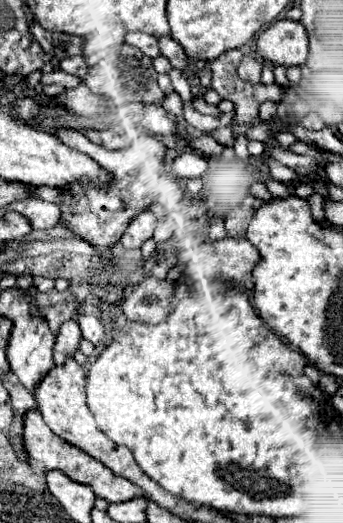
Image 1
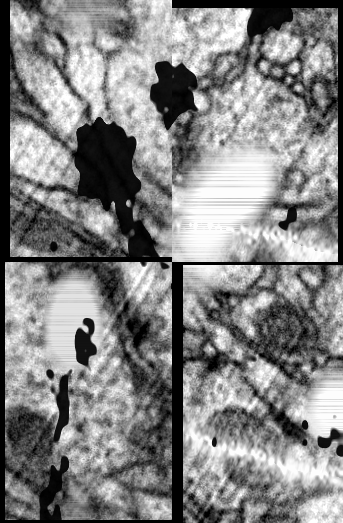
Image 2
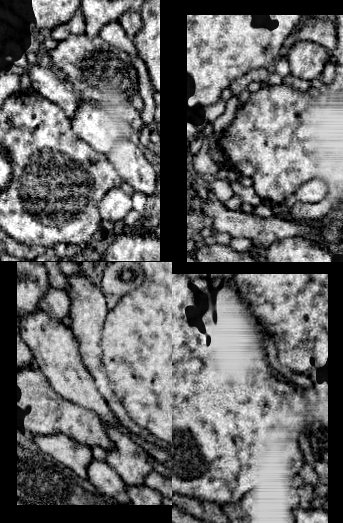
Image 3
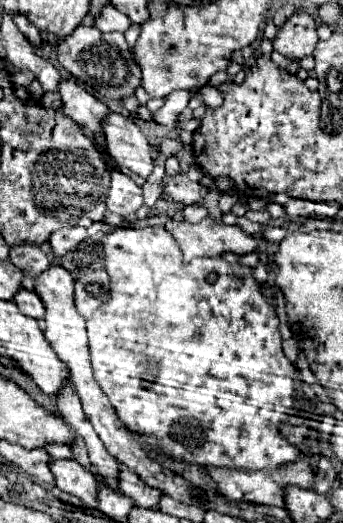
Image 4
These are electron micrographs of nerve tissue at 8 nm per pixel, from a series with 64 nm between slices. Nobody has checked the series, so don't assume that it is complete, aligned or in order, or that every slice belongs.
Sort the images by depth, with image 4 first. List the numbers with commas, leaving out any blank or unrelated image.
4, 2, 3, 1

